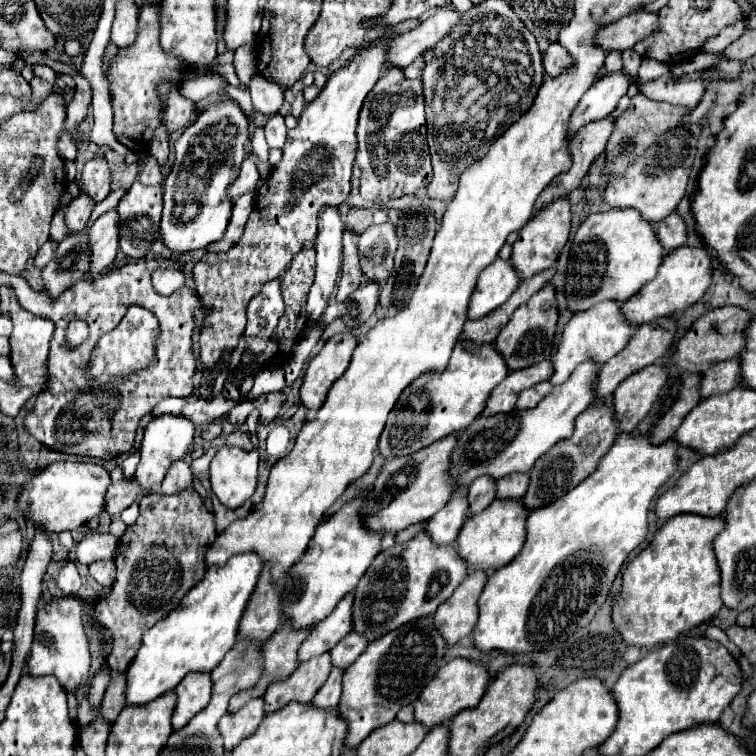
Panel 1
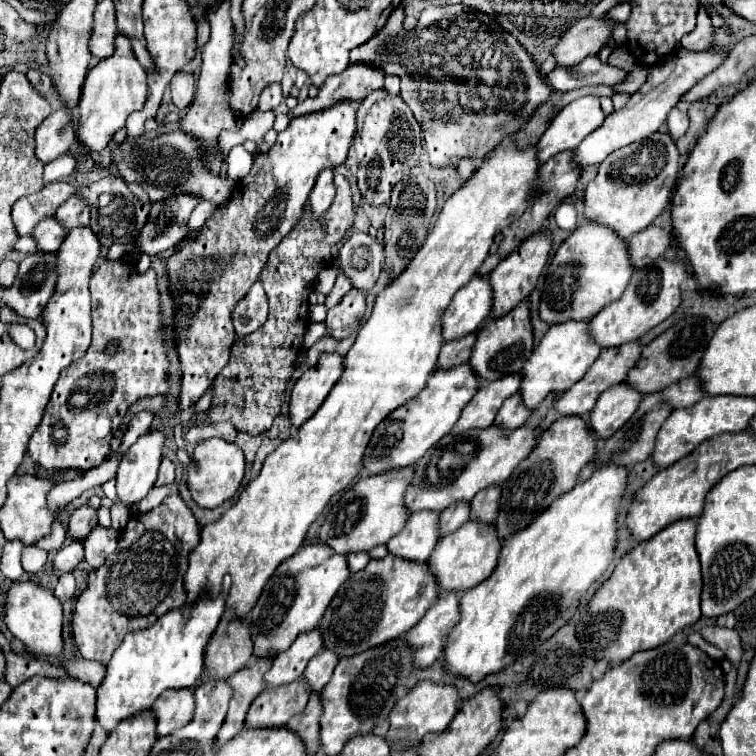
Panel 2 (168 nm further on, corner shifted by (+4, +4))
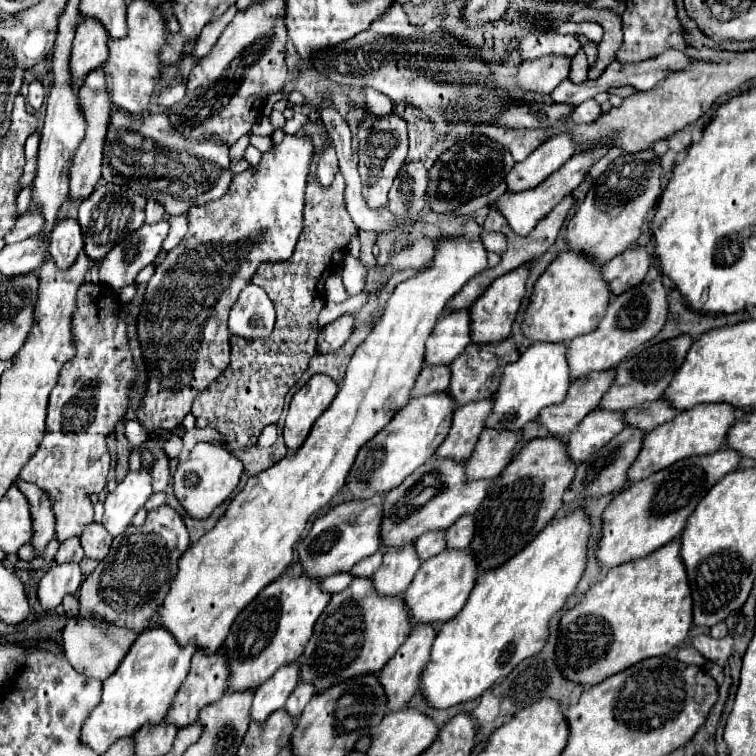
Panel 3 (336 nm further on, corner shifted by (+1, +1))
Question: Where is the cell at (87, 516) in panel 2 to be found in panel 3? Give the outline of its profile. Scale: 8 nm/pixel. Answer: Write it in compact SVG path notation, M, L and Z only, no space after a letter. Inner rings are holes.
M74 537L74 539L66 539L58 553L56 553L56 563L66 563L66 561L80 561L84 557L84 551L82 551L82 545L80 545L80 539Z

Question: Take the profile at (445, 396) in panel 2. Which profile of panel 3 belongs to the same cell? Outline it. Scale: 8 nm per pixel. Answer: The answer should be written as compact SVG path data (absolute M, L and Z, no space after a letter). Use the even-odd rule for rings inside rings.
M448 391L410 399L410 403L400 409L398 415L360 449L356 463L348 475L348 489L352 497L368 499L374 493L388 493L390 489L398 487L442 445L442 439L446 439L446 431L450 431L456 407L458 403L450 399Z

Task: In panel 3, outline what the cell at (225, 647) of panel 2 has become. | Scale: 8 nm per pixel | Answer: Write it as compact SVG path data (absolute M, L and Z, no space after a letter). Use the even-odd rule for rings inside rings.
M198 649L192 657L192 667L190 673L186 677L186 681L182 683L180 691L176 693L168 713L166 713L166 721L174 723L176 727L186 727L190 723L194 723L198 719L198 713L202 707L216 703L228 689L228 681L230 681L230 667L228 667L228 659L226 653L220 649L216 653L206 653L204 649Z

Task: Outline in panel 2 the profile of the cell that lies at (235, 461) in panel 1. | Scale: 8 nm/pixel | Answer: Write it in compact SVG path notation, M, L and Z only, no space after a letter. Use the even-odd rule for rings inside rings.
M211 438L195 446L191 454L191 464L185 466L185 470L187 470L187 486L191 492L191 498L201 508L217 508L225 500L233 498L237 488L241 486L241 480L245 474L245 456L239 446L219 438Z

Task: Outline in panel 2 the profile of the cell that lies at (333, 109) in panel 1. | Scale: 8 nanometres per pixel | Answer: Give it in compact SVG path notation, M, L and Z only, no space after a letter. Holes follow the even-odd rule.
M339 102L323 112L307 114L293 118L285 132L279 132L279 138L271 152L257 154L253 158L253 166L249 176L241 178L231 194L229 204L221 206L219 212L213 212L203 228L197 232L197 236L185 240L175 254L167 258L165 272L169 278L169 290L175 298L175 344L177 354L181 360L181 392L179 392L179 410L189 408L195 404L207 388L213 384L215 376L225 368L229 362L229 350L235 342L235 330L231 324L231 312L235 304L249 292L251 284L259 280L259 272L263 270L263 264L267 262L269 252L291 232L291 228L297 224L299 216L305 210L307 198L311 188L315 186L315 176L319 176L319 170L323 168L335 168L345 162L347 150L353 142L355 134L355 112L359 104L355 102Z

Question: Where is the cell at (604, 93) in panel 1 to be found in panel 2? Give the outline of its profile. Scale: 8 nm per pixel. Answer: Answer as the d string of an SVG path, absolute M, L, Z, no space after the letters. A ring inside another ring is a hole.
M583 96L567 104L537 142L539 164L545 164L551 156L559 152L577 148L577 144L593 130L597 130L603 120L605 114L599 106L597 96Z

